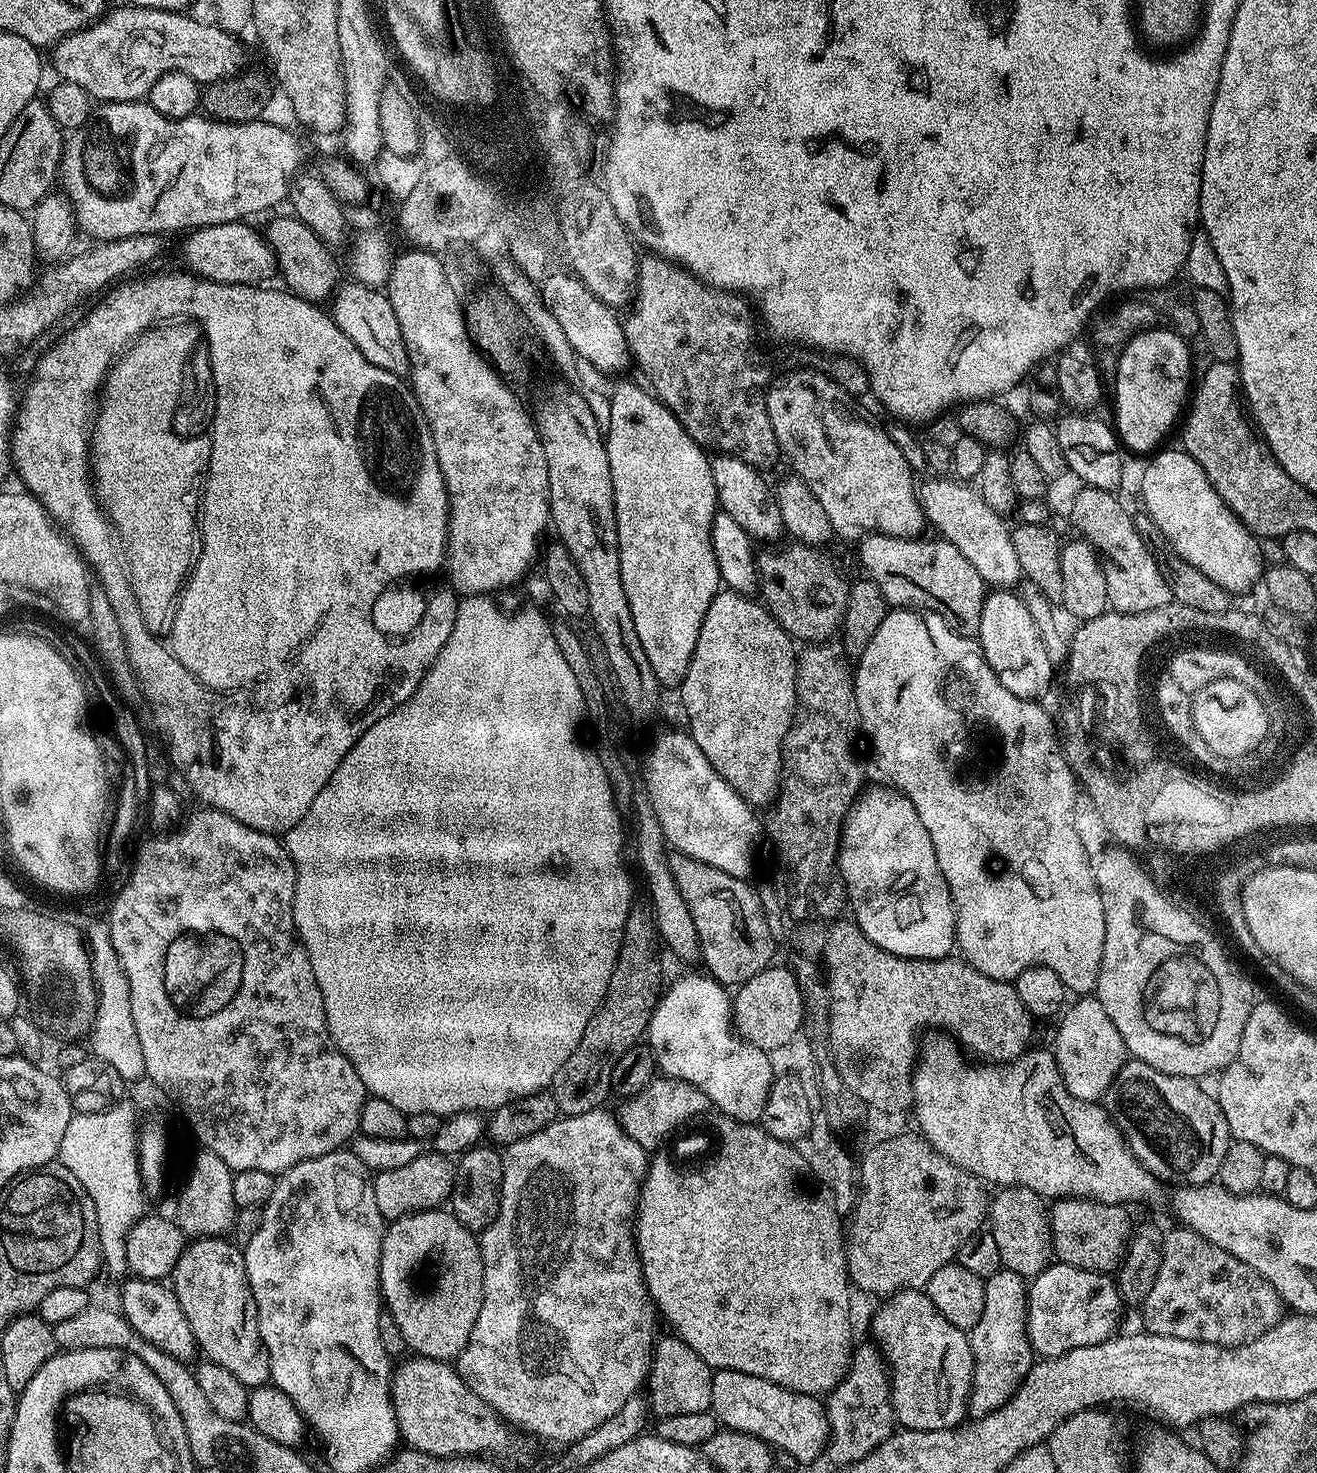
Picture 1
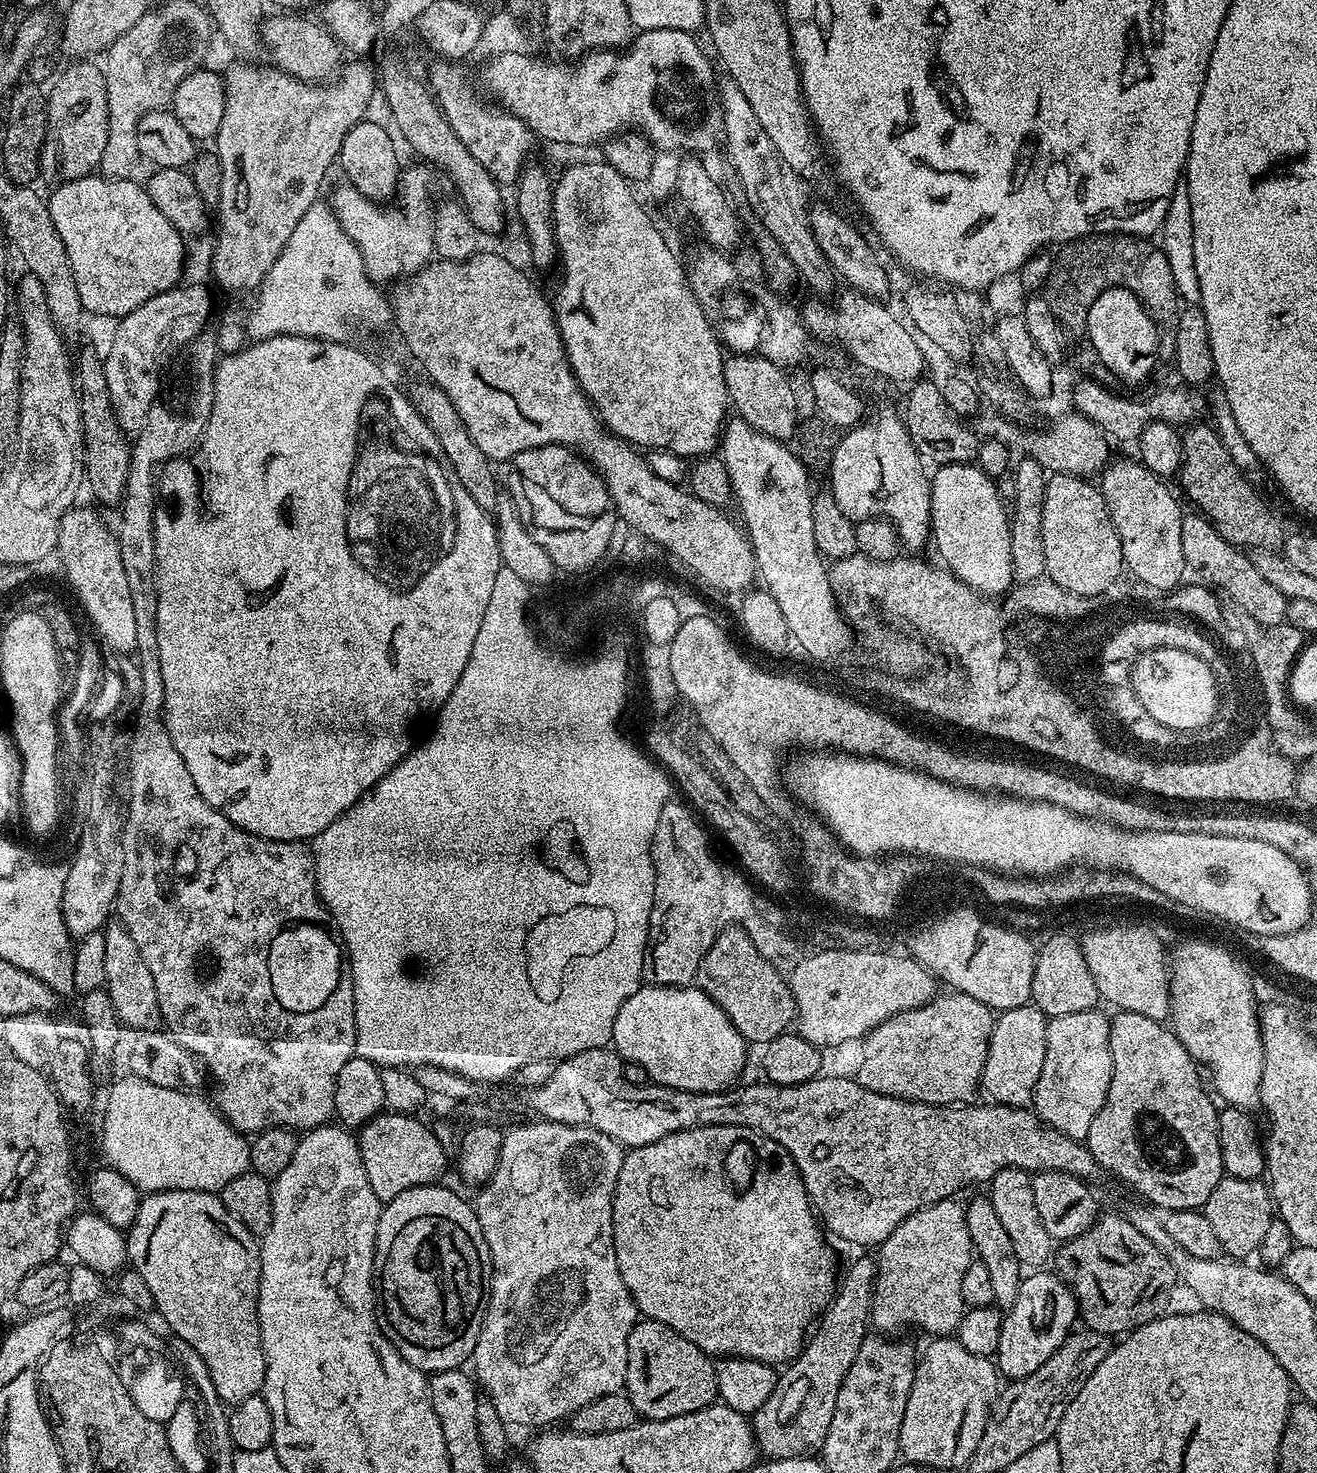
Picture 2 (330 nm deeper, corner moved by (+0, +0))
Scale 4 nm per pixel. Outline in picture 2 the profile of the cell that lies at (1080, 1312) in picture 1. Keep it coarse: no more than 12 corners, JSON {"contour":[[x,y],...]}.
{"contour":[[1057,1273],[1021,1279],[994,1363],[1026,1378],[1060,1344],[1077,1308]]}

